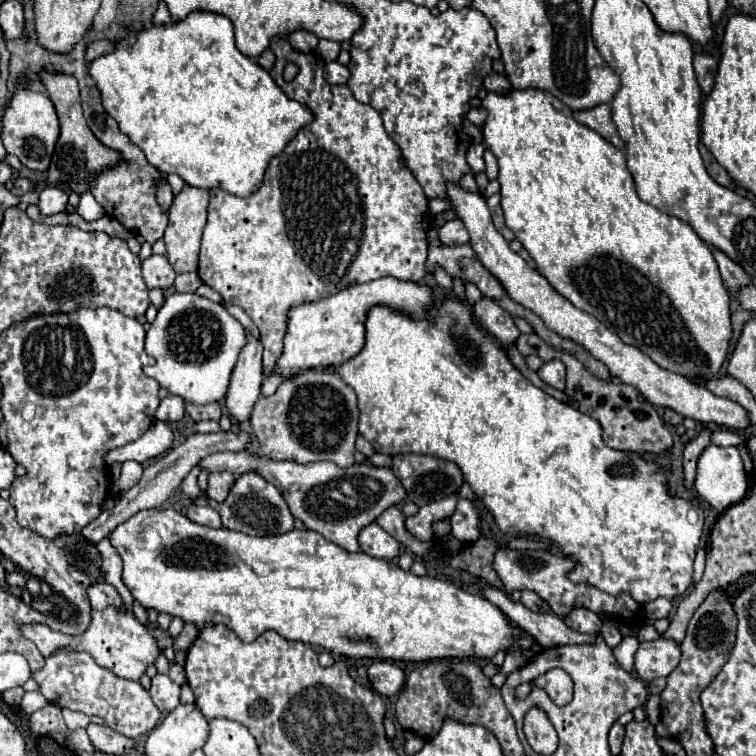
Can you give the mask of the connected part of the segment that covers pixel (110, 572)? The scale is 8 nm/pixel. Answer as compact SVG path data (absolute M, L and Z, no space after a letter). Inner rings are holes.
M110 536L102 538L98 542L98 550L102 552L104 564L102 564L102 572L104 572L104 582L114 584L114 588L118 588L118 592L122 592L122 598L126 600L126 604L130 604L132 608L132 594L126 588L126 584L122 582L122 558L118 554L118 550L110 544Z

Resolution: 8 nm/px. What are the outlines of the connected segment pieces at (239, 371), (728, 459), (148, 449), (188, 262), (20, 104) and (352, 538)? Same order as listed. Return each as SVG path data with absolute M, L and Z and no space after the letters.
M248 334L248 344L242 348L234 366L228 394L224 398L226 412L236 422L248 422L256 400L260 398L262 384L262 344Z
M710 444L700 460L698 460L698 474L696 474L696 492L700 494L700 498L704 498L712 508L716 508L718 512L724 512L728 506L740 502L744 496L746 496L746 490L748 490L748 478L746 478L746 472L744 472L744 464L742 464L742 458L740 458L740 452L736 446L716 446L716 444Z
M154 421L146 434L122 448L114 448L104 456L106 464L112 462L126 462L126 460L136 460L136 462L146 462L150 458L156 458L164 454L166 450L172 448L174 436L169 424L162 421Z
M184 186L182 192L174 198L174 204L168 210L168 228L164 232L164 244L166 244L166 258L176 274L192 272L198 268L198 250L200 250L200 238L202 230L206 226L206 206L208 206L208 190Z
M20 86L10 98L10 104L2 122L4 122L2 142L6 152L18 156L20 162L30 170L40 170L40 172L48 170L56 140L60 134L60 124L58 124L58 116L56 116L52 100L44 96L42 92L34 92L30 88Z
M216 452L198 462L200 470L218 472L228 470L236 476L248 472L250 468L258 468L266 480L270 480L284 496L290 506L294 518L302 520L306 528L326 536L326 540L346 548L348 552L358 552L358 532L372 524L390 504L398 504L406 498L406 492L392 472L392 468L376 468L372 464L352 464L350 468L340 468L334 462L312 462L312 464L296 464L296 462L276 462L268 458L260 458L252 452Z

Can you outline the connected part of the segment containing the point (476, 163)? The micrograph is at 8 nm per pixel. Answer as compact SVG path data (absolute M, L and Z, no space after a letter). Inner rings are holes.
M474 144L470 150L468 150L468 164L470 168L478 174L478 172L484 172L486 170L486 164L484 164L484 144Z

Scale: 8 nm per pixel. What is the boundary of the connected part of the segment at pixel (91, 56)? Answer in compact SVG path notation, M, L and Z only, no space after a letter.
M112 40L92 42L92 44L88 46L88 50L86 50L86 60L88 60L88 62L92 62L92 60L96 60L96 58L100 58L100 56L108 54L108 52L114 52L114 44L112 44Z

